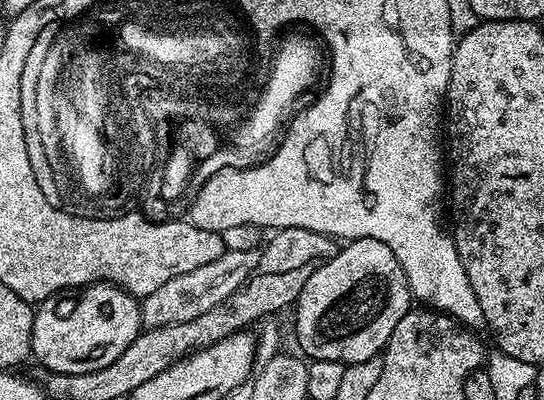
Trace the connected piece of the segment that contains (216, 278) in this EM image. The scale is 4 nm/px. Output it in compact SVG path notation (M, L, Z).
M224 251L221 258L209 262L209 266L197 266L197 270L189 270L189 274L177 274L177 278L169 278L165 286L153 290L153 294L142 297L141 324L144 329L173 326L177 322L189 322L189 318L198 318L205 310L213 310L217 302L225 302L229 294L244 287L248 276L257 268L255 252Z

